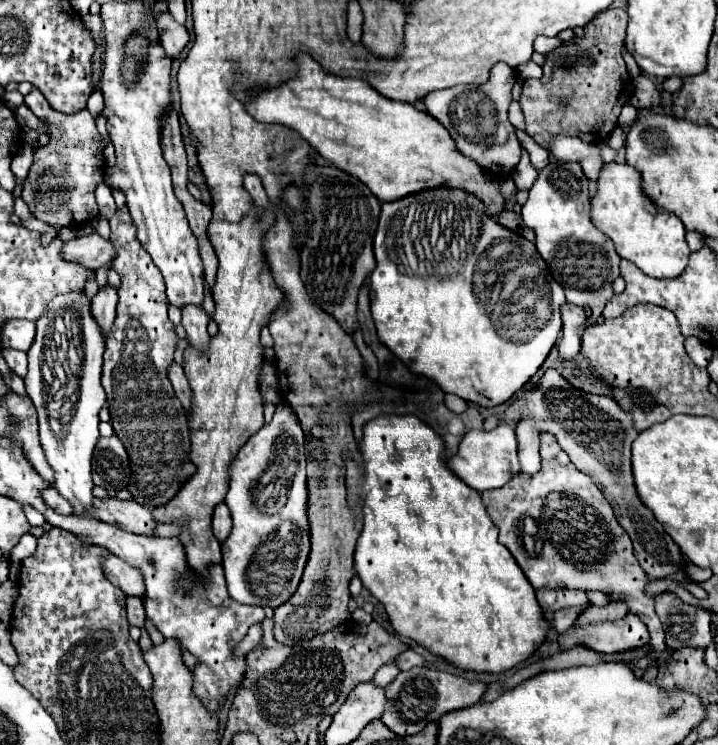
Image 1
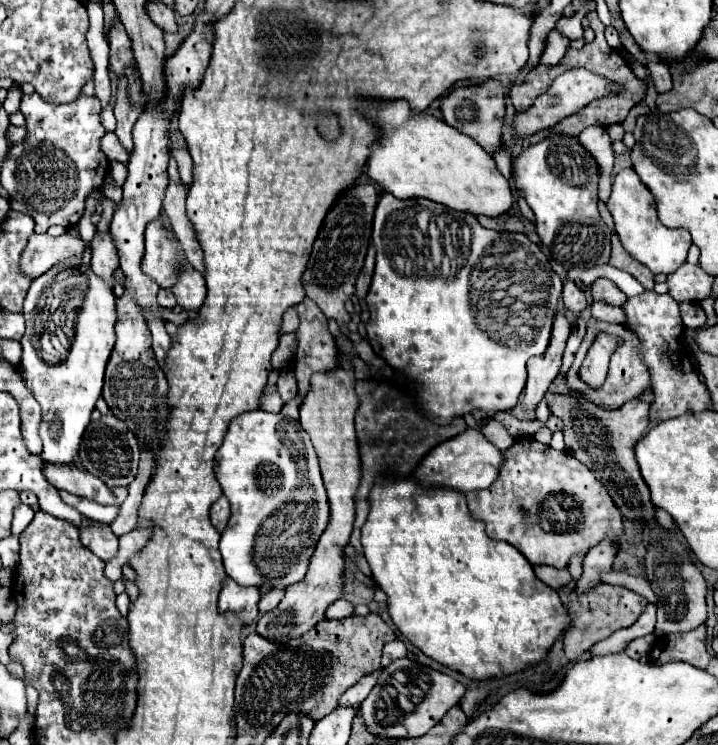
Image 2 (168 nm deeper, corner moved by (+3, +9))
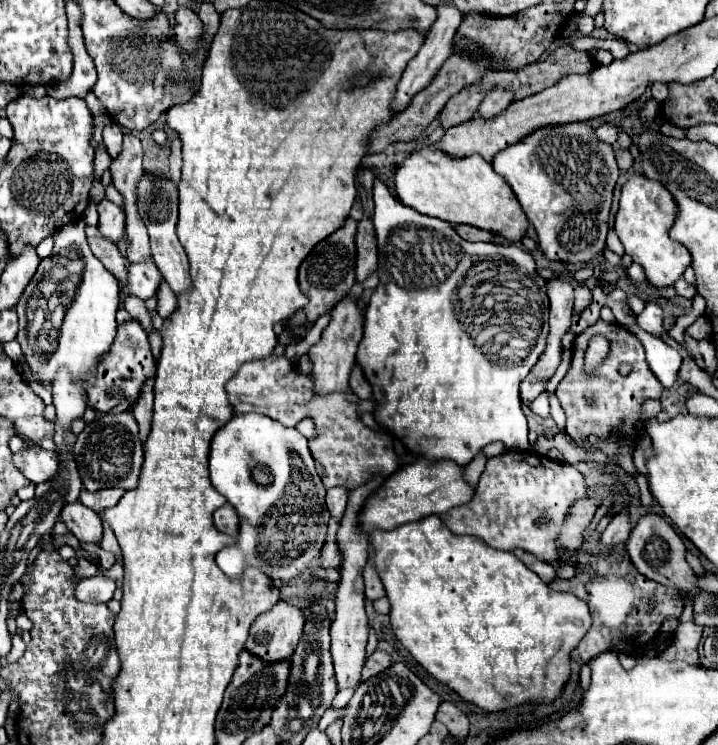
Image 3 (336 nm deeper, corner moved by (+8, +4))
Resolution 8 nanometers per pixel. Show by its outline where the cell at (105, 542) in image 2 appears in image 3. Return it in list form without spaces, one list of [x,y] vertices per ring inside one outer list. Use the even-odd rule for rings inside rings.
[[[80,501],[64,505],[64,509],[60,511],[60,521],[64,521],[64,525],[72,531],[72,535],[76,535],[80,543],[98,545],[102,539],[102,521],[98,513],[88,509]]]

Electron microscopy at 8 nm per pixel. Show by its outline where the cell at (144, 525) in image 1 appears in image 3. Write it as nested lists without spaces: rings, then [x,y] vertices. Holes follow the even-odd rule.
[[[24,447],[12,455],[12,461],[24,473],[24,477],[34,485],[48,481],[48,477],[54,477],[58,469],[56,453],[44,449]]]

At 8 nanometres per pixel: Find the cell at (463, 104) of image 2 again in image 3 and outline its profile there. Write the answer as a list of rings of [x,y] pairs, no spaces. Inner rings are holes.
[[[502,87],[492,89],[490,93],[486,93],[484,101],[480,103],[478,115],[480,115],[480,117],[482,117],[482,115],[484,115],[484,117],[492,117],[492,115],[500,113],[502,109],[506,109],[512,101],[514,101],[512,91],[506,91],[506,89],[502,89]]]

